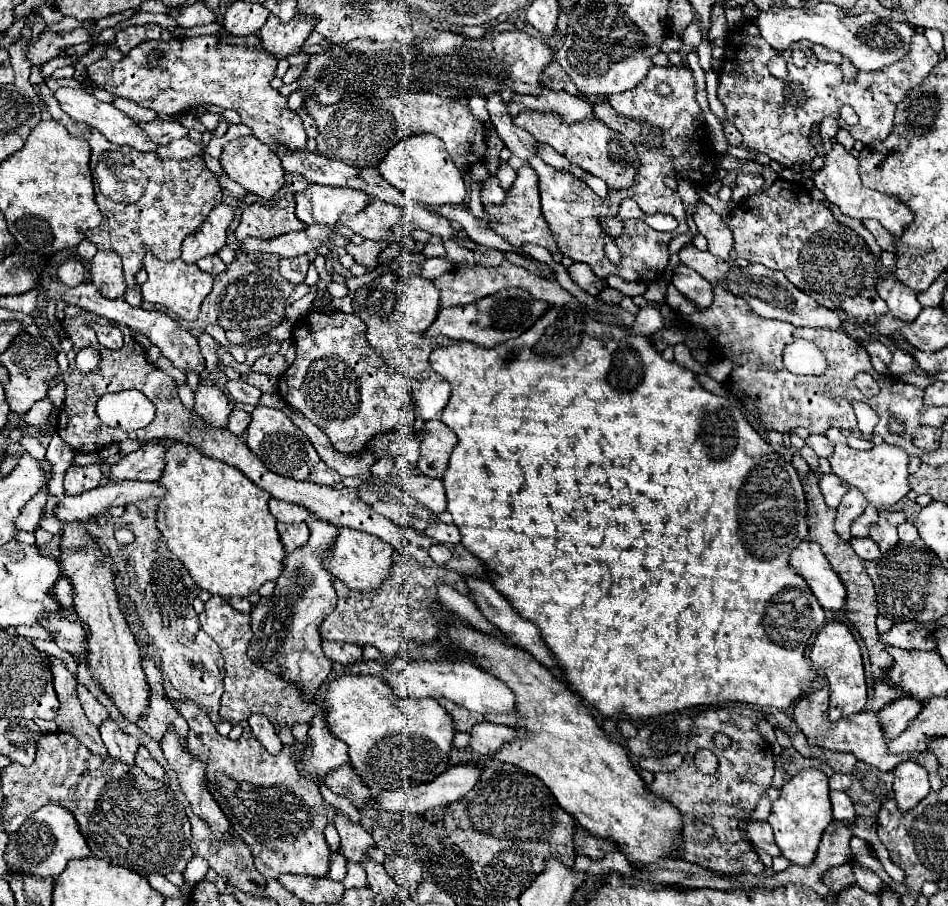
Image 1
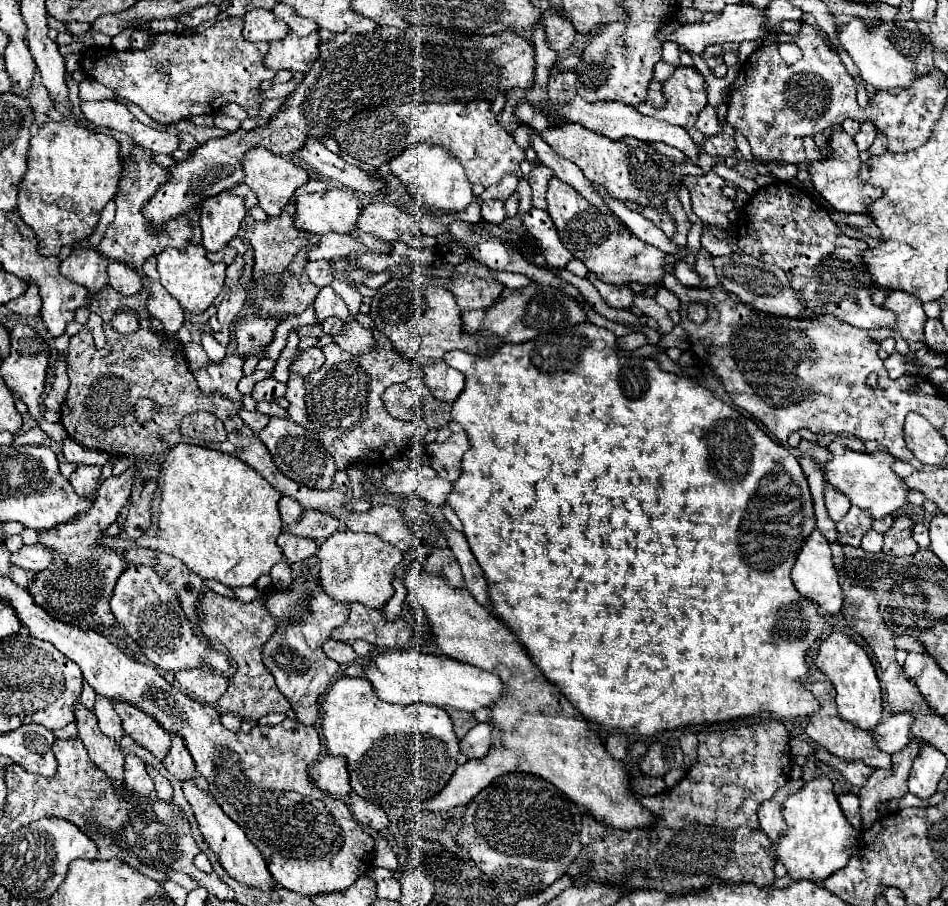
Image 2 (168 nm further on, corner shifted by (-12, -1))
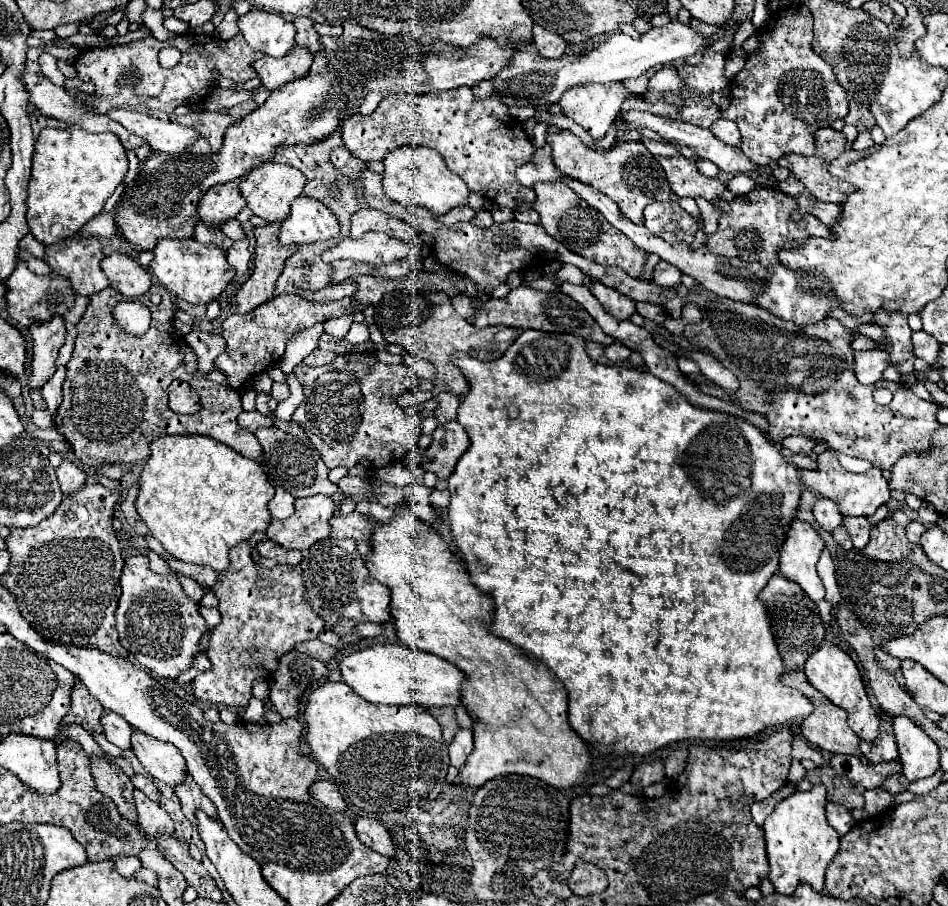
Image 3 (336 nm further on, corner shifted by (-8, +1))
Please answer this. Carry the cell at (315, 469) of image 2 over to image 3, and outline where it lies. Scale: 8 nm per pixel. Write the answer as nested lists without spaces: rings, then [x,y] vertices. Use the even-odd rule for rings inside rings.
[[[277,426],[271,428],[261,428],[255,432],[261,448],[263,448],[263,466],[269,476],[269,480],[275,486],[285,488],[291,496],[303,498],[303,496],[315,496],[315,494],[327,494],[333,496],[339,492],[339,488],[329,482],[327,478],[327,466],[323,464],[317,448],[309,440],[301,440],[297,436],[291,436]]]

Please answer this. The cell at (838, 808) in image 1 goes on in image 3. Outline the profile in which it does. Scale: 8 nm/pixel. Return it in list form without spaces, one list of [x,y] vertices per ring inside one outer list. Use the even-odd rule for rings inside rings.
[[[827,804],[827,820],[829,824],[843,836],[845,832],[851,830],[851,826],[855,824],[853,816],[849,810],[841,808],[841,804]]]

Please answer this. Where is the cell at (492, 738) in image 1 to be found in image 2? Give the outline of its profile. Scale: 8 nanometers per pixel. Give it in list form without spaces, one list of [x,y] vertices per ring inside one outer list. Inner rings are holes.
[[[481,722],[477,724],[473,730],[469,730],[469,734],[461,740],[461,750],[469,756],[469,758],[483,758],[493,742],[493,726],[489,722]]]

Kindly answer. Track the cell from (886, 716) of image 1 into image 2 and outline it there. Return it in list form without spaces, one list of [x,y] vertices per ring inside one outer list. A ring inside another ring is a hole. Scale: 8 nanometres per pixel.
[[[899,712],[899,714],[889,716],[885,722],[881,722],[873,730],[873,736],[875,736],[879,748],[885,750],[887,754],[893,754],[893,752],[905,748],[905,744],[909,744],[913,718],[915,716],[911,712]]]

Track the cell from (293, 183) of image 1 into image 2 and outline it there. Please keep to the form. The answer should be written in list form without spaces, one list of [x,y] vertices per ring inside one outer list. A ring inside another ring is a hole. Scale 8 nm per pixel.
[[[289,202],[287,208],[275,216],[275,218],[267,218],[265,222],[253,222],[245,228],[245,240],[253,246],[253,258],[255,258],[255,266],[253,266],[253,276],[255,278],[261,278],[261,276],[267,276],[267,274],[279,274],[283,272],[289,262],[293,260],[293,256],[301,250],[301,248],[307,248],[307,246],[313,246],[319,242],[321,236],[317,234],[309,234],[305,230],[299,230],[295,226],[295,204]]]

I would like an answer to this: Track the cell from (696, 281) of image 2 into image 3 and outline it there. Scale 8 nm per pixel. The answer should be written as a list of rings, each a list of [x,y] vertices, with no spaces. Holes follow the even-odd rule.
[[[661,260],[653,270],[651,282],[657,286],[663,286],[663,288],[675,288],[681,282],[681,272],[677,268],[673,268],[671,264]]]

